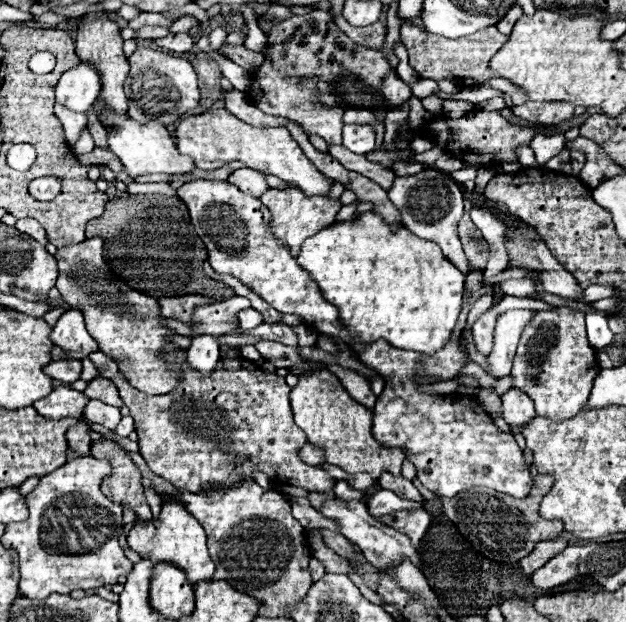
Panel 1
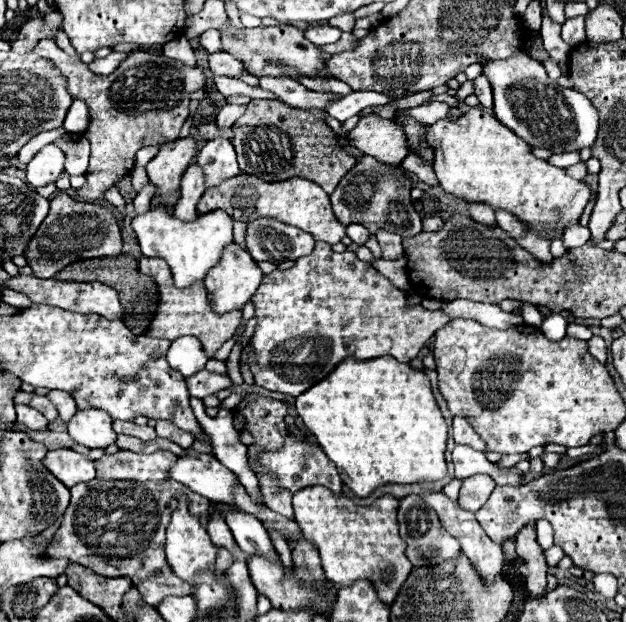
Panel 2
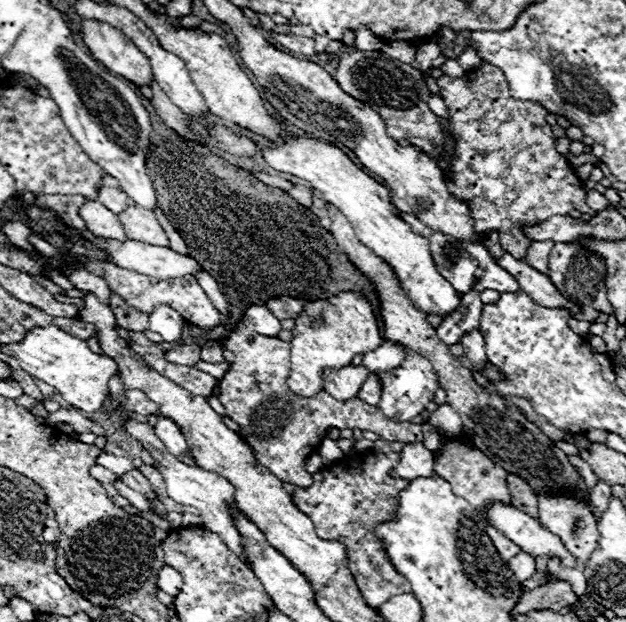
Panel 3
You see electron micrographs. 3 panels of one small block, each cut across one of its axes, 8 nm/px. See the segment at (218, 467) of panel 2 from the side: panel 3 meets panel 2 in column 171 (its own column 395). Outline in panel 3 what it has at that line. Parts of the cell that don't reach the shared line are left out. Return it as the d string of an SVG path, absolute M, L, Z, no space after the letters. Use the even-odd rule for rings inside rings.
M406 444L400 452L400 464L394 468L394 476L400 478L428 478L434 472L434 452L428 450L424 444Z

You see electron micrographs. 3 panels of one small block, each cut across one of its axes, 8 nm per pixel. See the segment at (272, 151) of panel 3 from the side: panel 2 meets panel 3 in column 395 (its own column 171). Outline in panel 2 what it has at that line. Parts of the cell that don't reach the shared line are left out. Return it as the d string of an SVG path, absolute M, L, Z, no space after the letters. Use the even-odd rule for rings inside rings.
M156 206L132 218L132 228L138 236L142 254L164 258L170 264L174 284L178 288L186 288L196 280L204 280L208 268L212 268L218 262L222 248L232 242L232 218L222 210L214 210L208 214L200 214L192 222L184 222L178 220L172 212L172 208Z

